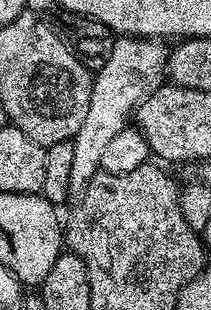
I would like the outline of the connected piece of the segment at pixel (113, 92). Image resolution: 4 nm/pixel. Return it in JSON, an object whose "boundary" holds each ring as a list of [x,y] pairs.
{"boundary":[[[157,38],[114,39],[111,54],[96,69],[91,90],[91,106],[87,106],[87,119],[79,126],[79,134],[71,141],[70,193],[79,194],[87,182],[101,171],[103,153],[115,134],[122,132],[130,123],[137,105],[143,103],[152,92],[166,83],[170,49]]]}

